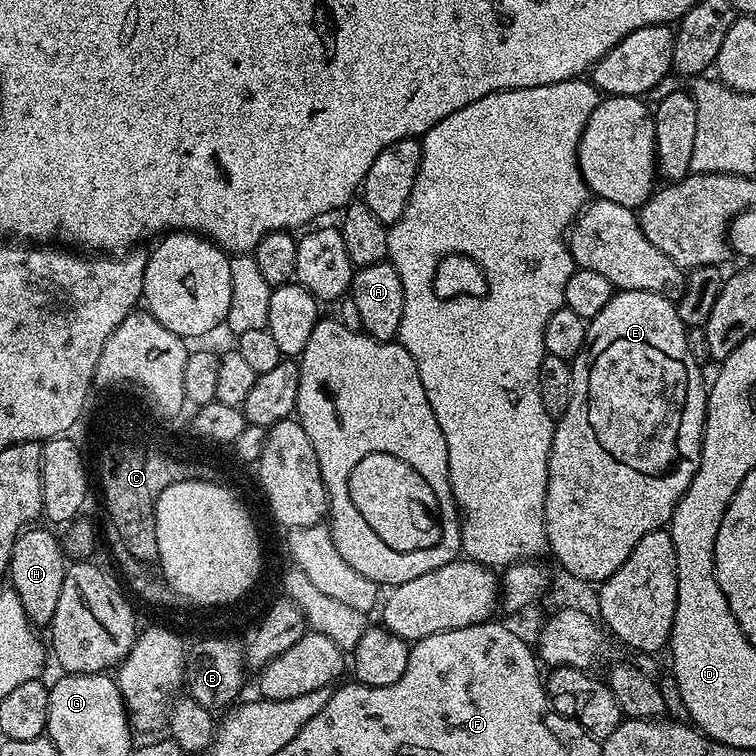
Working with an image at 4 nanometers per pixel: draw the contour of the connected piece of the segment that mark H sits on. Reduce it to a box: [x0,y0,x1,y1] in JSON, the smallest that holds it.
[6,526,66,626]

